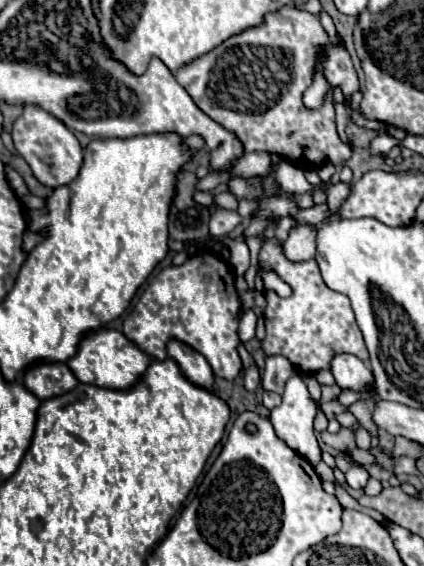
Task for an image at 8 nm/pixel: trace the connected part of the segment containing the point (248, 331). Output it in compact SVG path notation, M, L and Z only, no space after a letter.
M252 309L244 311L242 318L239 321L238 335L241 342L246 343L256 336L257 316Z

